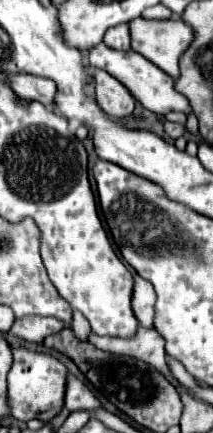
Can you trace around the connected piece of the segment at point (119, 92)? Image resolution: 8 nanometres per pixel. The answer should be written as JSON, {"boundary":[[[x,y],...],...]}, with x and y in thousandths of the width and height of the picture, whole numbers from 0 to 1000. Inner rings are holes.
{"boundary":[[[446,157],[437,162],[437,185],[446,185],[446,226],[455,240],[521,268],[521,273],[596,273],[624,263],[634,249],[634,226],[615,212],[521,171],[493,162]]]}

